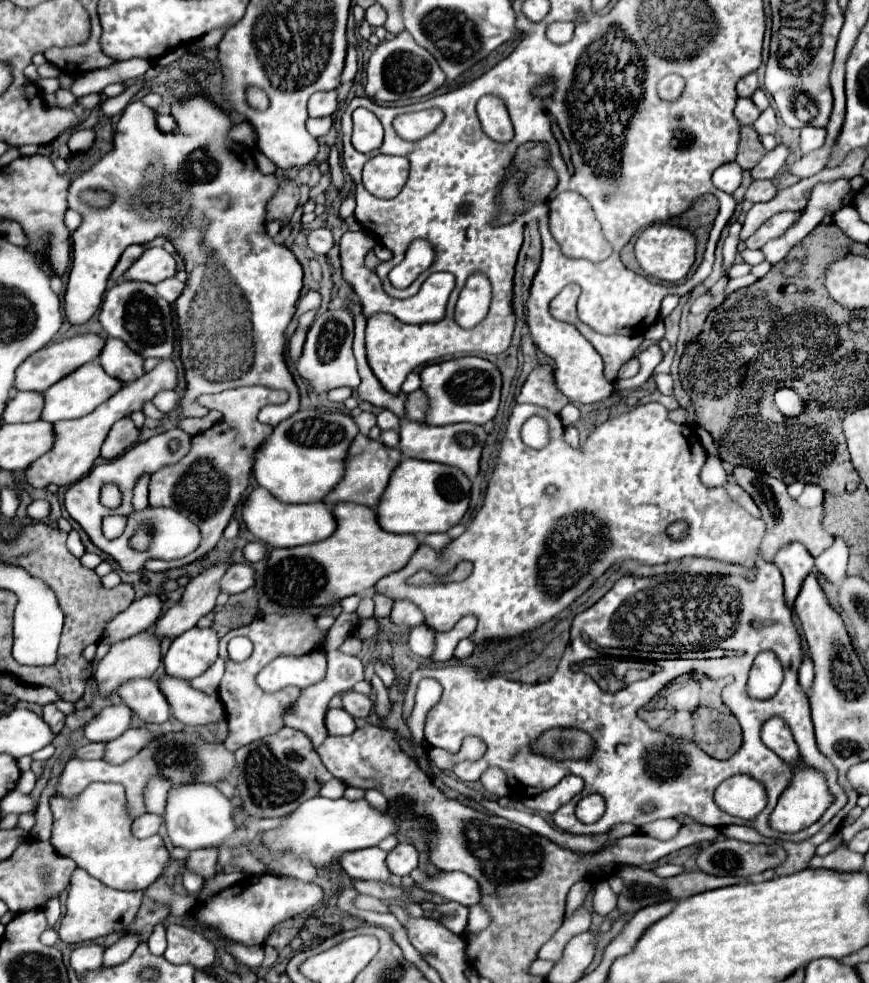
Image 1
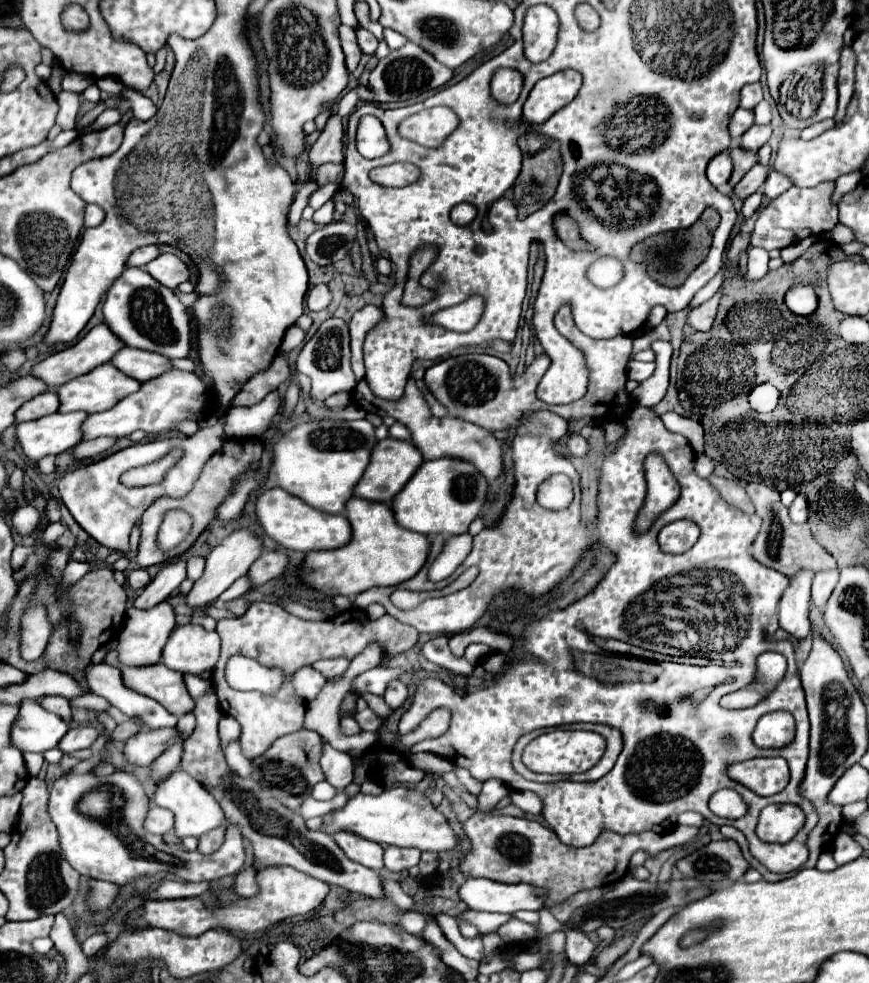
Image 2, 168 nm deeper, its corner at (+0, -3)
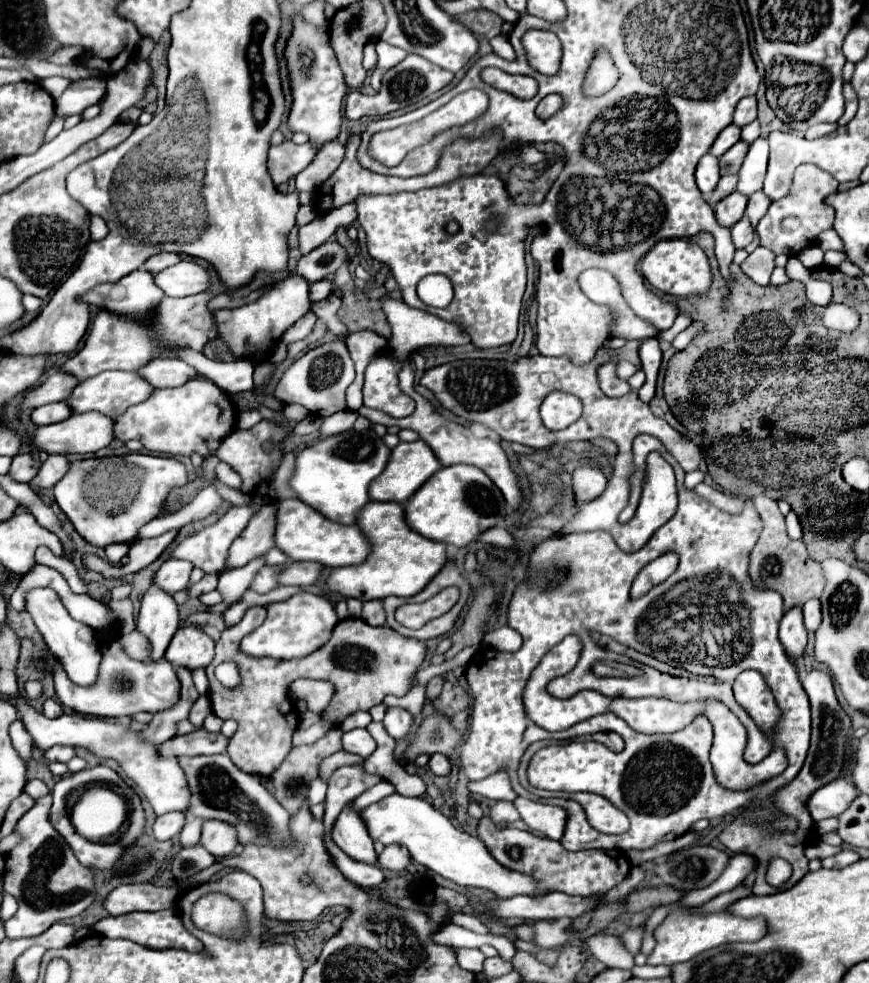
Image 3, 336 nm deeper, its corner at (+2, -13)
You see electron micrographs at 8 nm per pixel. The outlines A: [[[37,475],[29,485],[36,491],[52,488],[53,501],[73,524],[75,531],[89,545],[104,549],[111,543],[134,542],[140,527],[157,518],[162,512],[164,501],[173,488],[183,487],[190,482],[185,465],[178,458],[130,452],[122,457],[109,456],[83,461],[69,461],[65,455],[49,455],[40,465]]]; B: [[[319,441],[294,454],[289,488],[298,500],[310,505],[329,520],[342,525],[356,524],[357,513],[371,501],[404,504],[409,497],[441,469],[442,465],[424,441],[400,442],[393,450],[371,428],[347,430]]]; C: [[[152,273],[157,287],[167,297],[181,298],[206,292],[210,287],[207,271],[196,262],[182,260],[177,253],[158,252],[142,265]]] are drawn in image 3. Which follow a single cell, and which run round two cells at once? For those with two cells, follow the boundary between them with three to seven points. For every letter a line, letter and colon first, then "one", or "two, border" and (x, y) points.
A: two, border (72, 462), (64, 475), (51, 487)
B: two, border (392, 450), (384, 469), (368, 485), (367, 494), (370, 499)
C: two, border (181, 260), (167, 268), (153, 275)

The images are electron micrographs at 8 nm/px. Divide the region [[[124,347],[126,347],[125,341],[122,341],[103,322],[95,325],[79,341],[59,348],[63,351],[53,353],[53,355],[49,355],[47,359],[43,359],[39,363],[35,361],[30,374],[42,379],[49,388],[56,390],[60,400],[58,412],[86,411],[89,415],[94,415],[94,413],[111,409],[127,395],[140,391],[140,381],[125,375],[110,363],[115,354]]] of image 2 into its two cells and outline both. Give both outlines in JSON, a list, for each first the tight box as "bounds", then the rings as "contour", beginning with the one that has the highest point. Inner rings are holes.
[{"bounds":[30,322,126,389],"contour":[[[103,322],[102,324],[95,325],[82,339],[75,341],[71,345],[65,345],[59,349],[59,353],[53,353],[49,355],[47,359],[43,361],[35,361],[32,366],[30,374],[38,379],[42,379],[47,386],[51,389],[59,388],[60,385],[64,385],[75,377],[83,376],[85,373],[99,367],[99,365],[107,364],[112,361],[115,354],[126,347],[125,341],[116,335],[111,328]]]},{"bounds":[55,363,140,415],"contour":[[[112,363],[99,365],[99,367],[95,367],[89,373],[75,377],[75,379],[71,379],[69,382],[55,389],[60,400],[58,412],[86,411],[89,415],[94,415],[94,413],[111,409],[111,407],[119,403],[124,397],[127,397],[127,395],[139,392],[140,387],[140,381],[132,379],[129,375],[125,375],[117,367],[114,367]]]}]

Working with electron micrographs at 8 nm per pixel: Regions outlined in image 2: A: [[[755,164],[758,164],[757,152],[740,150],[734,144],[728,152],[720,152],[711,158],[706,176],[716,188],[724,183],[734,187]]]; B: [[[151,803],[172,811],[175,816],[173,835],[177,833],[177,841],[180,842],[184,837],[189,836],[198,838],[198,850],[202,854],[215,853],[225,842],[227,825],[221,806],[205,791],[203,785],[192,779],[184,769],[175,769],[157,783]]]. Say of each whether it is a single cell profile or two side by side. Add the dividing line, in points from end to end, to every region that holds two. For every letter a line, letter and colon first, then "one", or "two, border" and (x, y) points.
A: two, border (728, 151), (731, 160), (731, 172), (727, 180), (728, 182)
B: two, border (225, 825), (210, 828), (198, 838)

